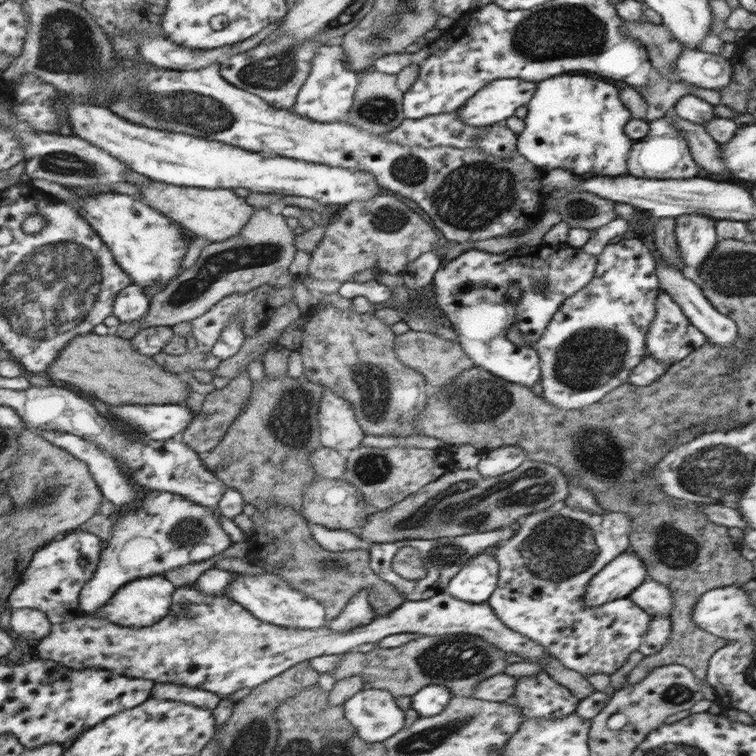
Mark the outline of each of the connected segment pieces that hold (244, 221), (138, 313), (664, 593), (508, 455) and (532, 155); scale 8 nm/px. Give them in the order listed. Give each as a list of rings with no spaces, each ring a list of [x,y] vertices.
[[[155,181],[140,186],[140,189],[142,189],[141,198],[152,207],[166,213],[196,236],[209,239],[214,243],[226,242],[240,235],[258,211],[252,204],[248,204],[246,197],[238,196],[234,189],[229,188],[187,187]]]
[[[134,282],[120,292],[115,302],[115,316],[121,323],[140,321],[151,310],[152,297],[144,292],[144,287]]]
[[[654,579],[640,584],[628,598],[652,615],[669,618],[674,610],[672,591],[664,583]]]
[[[504,445],[504,448],[491,449],[484,454],[477,468],[484,477],[497,477],[518,468],[527,459],[524,448]]]
[[[568,73],[540,81],[535,96],[526,104],[528,112],[526,128],[517,135],[517,150],[537,167],[560,168],[576,175],[624,176],[628,174],[628,156],[635,141],[628,136],[626,128],[634,119],[620,99],[620,90],[608,82],[588,78],[588,74],[570,76]]]

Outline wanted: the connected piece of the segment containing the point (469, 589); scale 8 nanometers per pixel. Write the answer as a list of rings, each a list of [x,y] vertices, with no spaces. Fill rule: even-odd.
[[[493,551],[478,553],[450,579],[448,594],[472,604],[487,602],[499,586],[499,567]]]

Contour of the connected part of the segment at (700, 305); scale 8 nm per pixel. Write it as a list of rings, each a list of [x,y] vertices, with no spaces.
[[[656,255],[655,260],[657,264],[656,277],[660,279],[662,290],[665,290],[675,299],[676,304],[679,304],[679,307],[683,309],[688,319],[691,320],[691,323],[696,325],[696,328],[699,328],[707,336],[707,340],[710,340],[712,344],[722,346],[722,348],[730,346],[739,336],[735,320],[732,320],[731,317],[726,316],[719,309],[716,309],[711,301],[704,296],[703,289],[698,287],[692,280],[685,278],[682,272],[667,266],[666,262],[661,260],[659,255]]]

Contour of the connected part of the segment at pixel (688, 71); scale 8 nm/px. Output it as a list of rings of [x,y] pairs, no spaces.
[[[684,49],[673,70],[680,80],[710,90],[726,88],[734,76],[730,60],[696,49]]]

